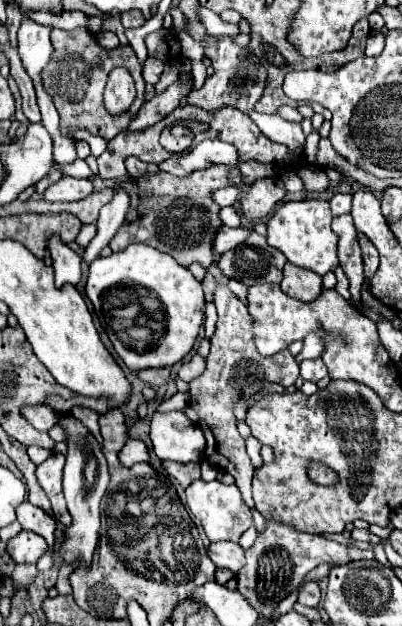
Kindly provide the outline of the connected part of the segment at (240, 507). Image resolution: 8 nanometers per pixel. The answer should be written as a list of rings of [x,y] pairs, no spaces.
[[[194,480],[186,488],[186,505],[190,512],[202,522],[202,528],[210,542],[220,542],[220,540],[230,540],[238,542],[240,536],[252,526],[252,512],[242,500],[242,494],[236,484],[222,484],[218,480],[204,482],[204,480]]]

